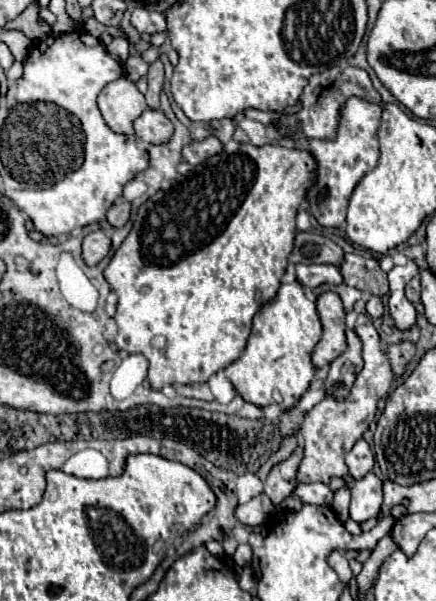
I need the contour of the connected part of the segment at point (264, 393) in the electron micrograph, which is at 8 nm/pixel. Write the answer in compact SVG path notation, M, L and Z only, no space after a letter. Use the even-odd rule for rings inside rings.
M298 281L282 285L276 299L266 303L254 317L252 335L244 353L230 363L224 373L234 383L236 391L252 405L266 407L278 403L284 411L290 411L310 387L316 367L312 363L312 351L322 337L322 325L316 313L316 305L306 299Z

